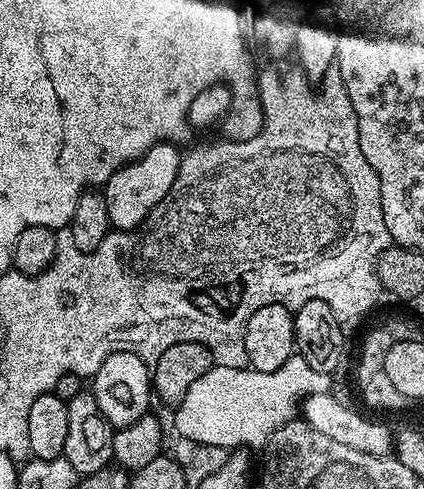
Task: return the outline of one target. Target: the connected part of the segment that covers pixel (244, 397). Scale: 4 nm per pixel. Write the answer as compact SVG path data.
M300 355L289 357L278 370L270 373L255 370L252 367L236 370L214 364L213 368L207 371L207 375L203 375L192 383L187 395L176 406L173 413L177 431L175 433L179 437L228 449L245 447L241 445L262 448L270 442L270 437L274 432L280 431L282 426L298 416L308 397L330 392L331 381L333 379L330 374L315 371L315 367L311 367L311 363L307 363L307 359L303 359Z

